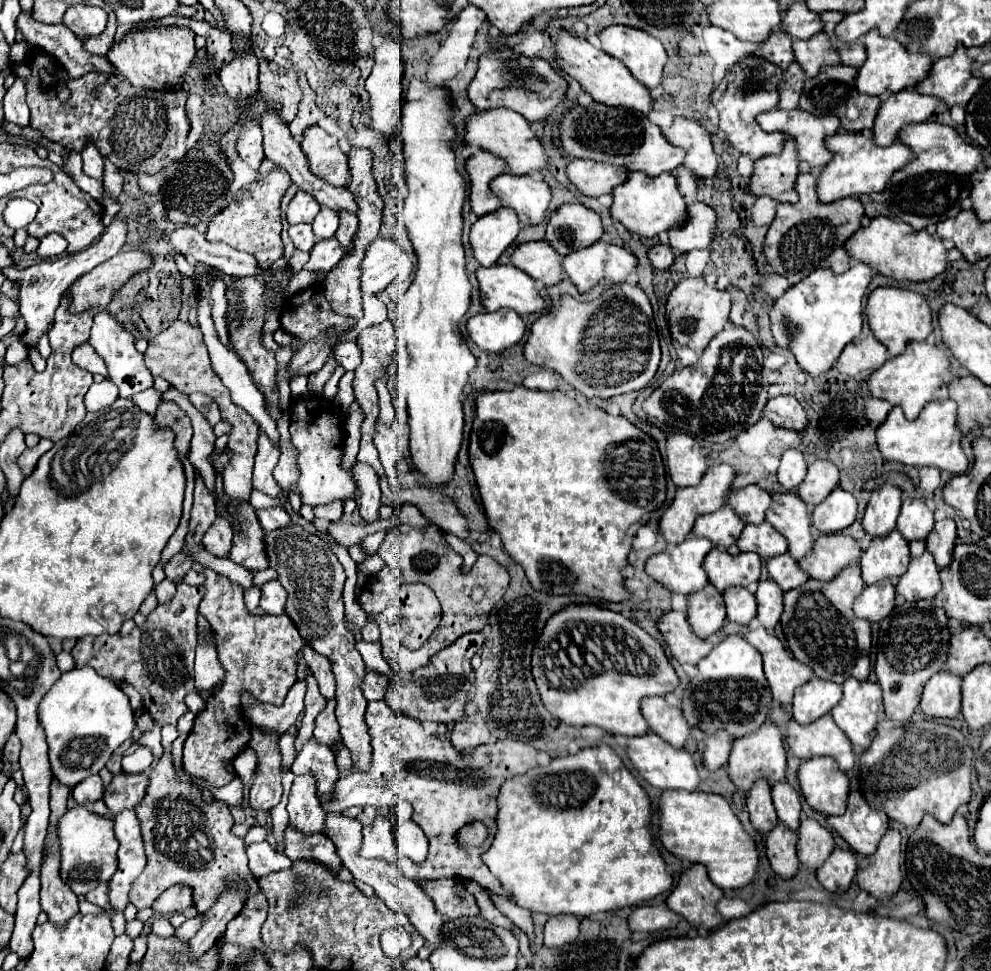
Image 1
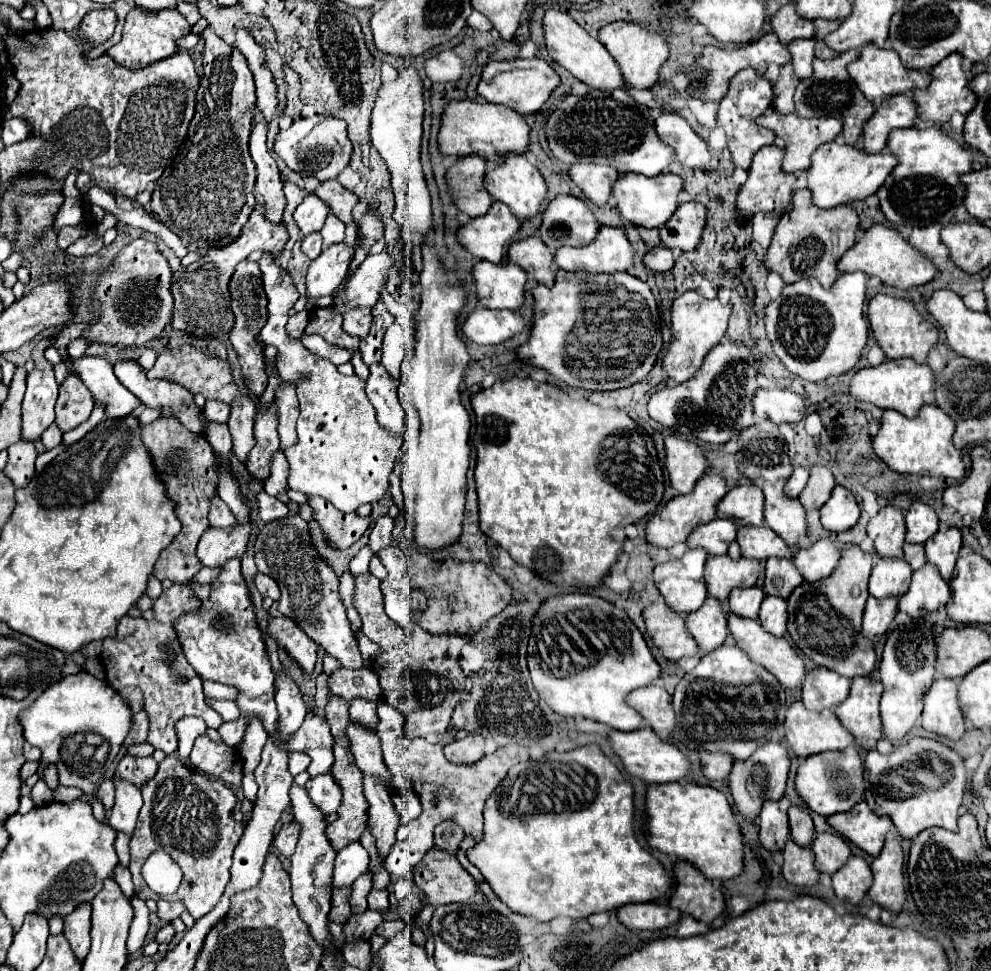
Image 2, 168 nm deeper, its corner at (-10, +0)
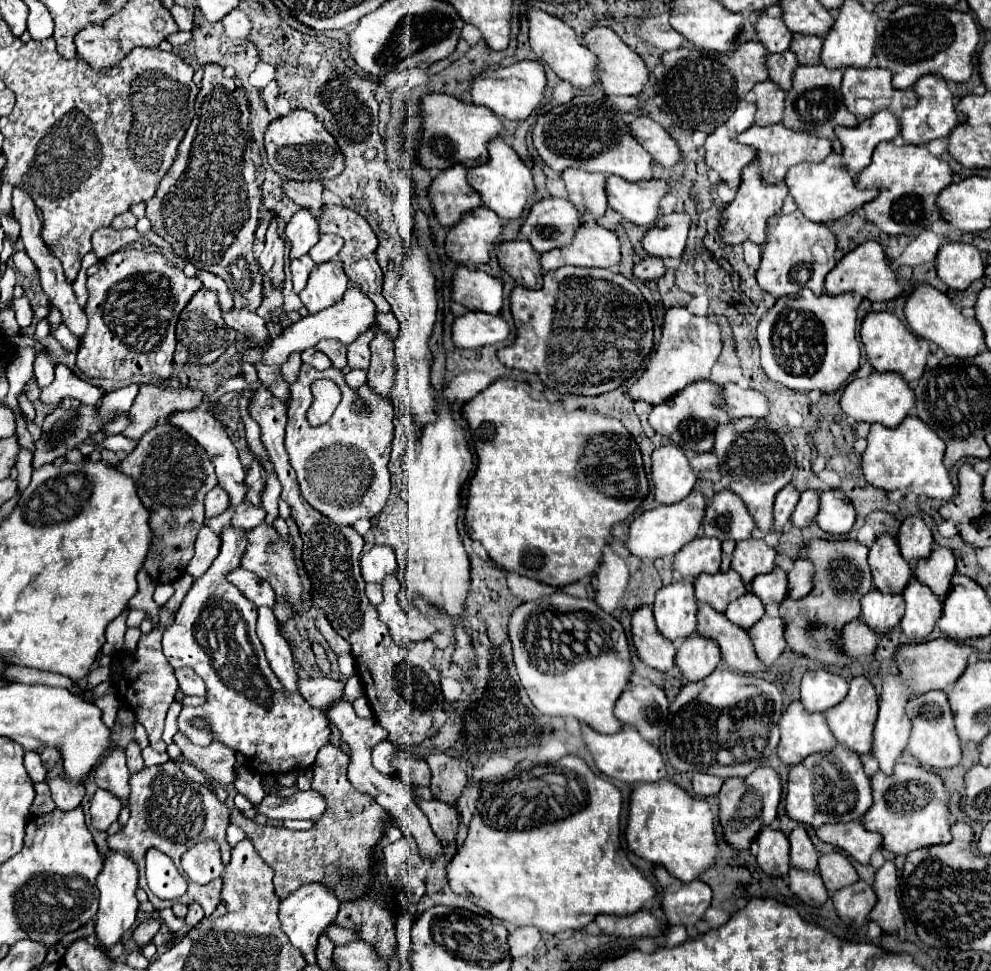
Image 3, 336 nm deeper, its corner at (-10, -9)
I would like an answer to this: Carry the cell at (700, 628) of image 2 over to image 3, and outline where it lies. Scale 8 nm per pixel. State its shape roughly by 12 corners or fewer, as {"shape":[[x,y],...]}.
{"shape":[[683,639],[675,667],[687,681],[715,671],[719,647],[711,639]]}

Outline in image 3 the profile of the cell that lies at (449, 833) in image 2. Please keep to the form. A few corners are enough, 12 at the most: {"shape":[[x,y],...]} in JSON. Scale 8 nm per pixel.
{"shape":[[421,799],[417,807],[427,815],[437,837],[455,841],[457,809],[443,801]]}

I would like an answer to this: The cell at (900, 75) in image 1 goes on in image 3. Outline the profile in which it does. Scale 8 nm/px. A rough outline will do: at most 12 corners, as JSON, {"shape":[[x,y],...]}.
{"shape":[[887,69],[843,73],[845,107],[859,119],[899,115],[917,101],[891,85]]}

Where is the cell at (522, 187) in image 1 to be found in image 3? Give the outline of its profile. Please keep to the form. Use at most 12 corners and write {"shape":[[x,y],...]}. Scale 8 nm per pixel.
{"shape":[[501,137],[467,169],[483,205],[505,221],[535,197],[531,171]]}

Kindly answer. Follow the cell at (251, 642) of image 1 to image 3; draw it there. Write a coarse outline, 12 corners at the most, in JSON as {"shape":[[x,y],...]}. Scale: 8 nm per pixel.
{"shape":[[181,733],[181,755],[219,785],[235,779],[235,751],[219,741],[197,747]]}

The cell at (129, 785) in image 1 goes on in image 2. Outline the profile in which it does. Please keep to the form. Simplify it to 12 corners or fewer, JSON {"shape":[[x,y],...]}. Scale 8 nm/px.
{"shape":[[125,756],[115,778],[143,788],[157,770],[153,756]]}

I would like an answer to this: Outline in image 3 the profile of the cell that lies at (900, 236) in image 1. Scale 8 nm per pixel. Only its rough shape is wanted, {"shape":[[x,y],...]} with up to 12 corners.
{"shape":[[867,241],[825,279],[827,295],[895,299],[903,287],[883,247]]}

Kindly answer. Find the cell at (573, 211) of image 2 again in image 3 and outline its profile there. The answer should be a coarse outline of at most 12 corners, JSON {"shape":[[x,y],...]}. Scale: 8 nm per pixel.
{"shape":[[571,201],[531,205],[521,237],[537,253],[569,245],[579,225]]}

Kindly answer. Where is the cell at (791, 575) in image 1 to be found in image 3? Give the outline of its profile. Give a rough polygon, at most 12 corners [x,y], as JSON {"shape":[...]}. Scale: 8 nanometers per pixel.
{"shape":[[775,567],[755,577],[751,593],[763,605],[787,597],[787,573]]}

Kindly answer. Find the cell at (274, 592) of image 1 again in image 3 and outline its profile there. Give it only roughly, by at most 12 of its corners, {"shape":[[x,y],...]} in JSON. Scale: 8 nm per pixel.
{"shape":[[241,567],[227,575],[255,605],[273,607],[275,591],[267,581]]}

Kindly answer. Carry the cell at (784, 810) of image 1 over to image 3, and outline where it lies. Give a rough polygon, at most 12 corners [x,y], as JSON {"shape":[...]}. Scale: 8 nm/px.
{"shape":[[801,825],[789,835],[791,865],[815,871],[819,855]]}

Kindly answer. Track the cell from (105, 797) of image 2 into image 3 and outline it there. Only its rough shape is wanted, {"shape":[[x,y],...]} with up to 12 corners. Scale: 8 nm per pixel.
{"shape":[[97,789],[89,809],[91,825],[107,831],[117,821],[121,801]]}

